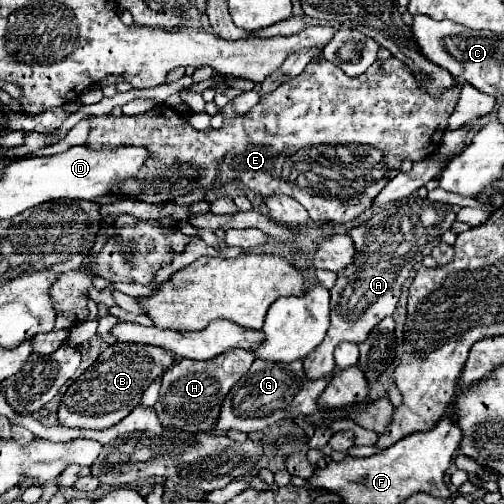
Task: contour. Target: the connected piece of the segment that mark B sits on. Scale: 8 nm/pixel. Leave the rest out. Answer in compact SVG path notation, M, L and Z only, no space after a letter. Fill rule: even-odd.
M115 343L109 345L93 363L91 371L77 377L65 391L59 405L59 427L69 429L109 429L117 425L143 397L151 381L173 365L175 357L153 345L143 343Z

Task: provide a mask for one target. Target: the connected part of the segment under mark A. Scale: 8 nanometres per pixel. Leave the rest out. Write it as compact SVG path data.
M411 195L405 201L375 213L367 223L349 231L349 237L355 241L357 255L353 265L337 275L339 279L331 289L331 325L323 343L303 359L303 371L309 381L323 379L335 371L333 351L341 341L363 343L379 321L393 315L401 287L407 281L413 265L441 243L441 235L451 227L453 221L455 213L449 209L449 205L431 203L429 199Z

